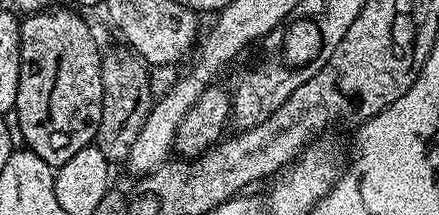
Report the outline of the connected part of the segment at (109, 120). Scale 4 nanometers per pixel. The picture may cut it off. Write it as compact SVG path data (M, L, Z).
M127 47L105 51L100 61L102 70L102 122L98 122L95 146L109 162L127 161L130 146L134 146L154 103L149 65Z

